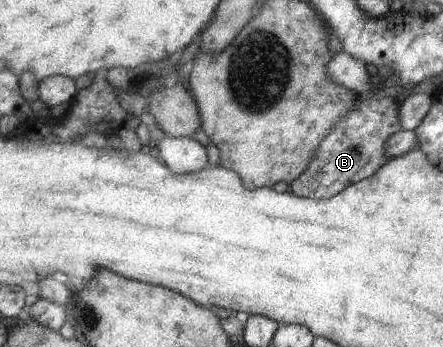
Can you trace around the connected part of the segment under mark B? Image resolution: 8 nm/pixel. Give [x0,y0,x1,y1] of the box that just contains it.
[290,98,399,199]

